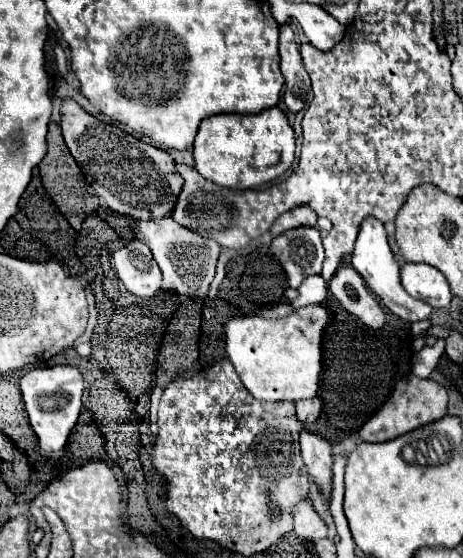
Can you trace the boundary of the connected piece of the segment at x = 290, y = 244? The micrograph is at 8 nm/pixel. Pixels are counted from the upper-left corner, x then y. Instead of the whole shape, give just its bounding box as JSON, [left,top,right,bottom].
[271,227,325,289]

